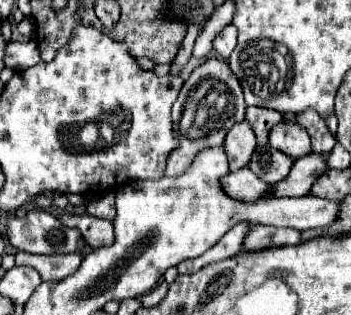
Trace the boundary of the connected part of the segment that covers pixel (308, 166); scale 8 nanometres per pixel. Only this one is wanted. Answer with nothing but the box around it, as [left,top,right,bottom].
[273,152,327,198]

